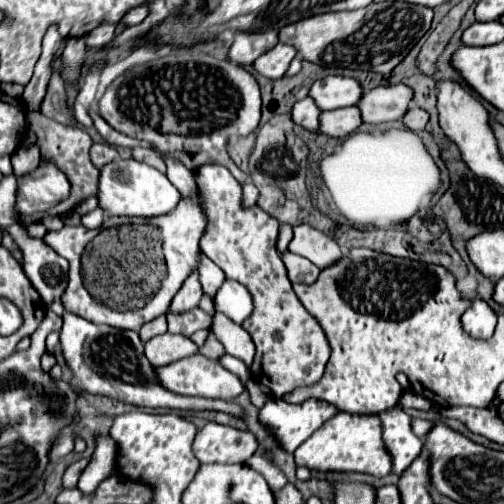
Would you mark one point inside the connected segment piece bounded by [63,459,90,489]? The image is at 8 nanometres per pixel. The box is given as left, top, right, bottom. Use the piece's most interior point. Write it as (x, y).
(71, 477)

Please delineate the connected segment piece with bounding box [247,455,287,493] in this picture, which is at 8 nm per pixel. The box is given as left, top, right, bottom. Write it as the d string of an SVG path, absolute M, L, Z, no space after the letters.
M253 455L253 457L247 459L247 465L253 467L255 471L259 471L259 473L267 479L267 483L269 483L269 487L271 487L273 493L279 491L279 489L283 489L283 485L287 485L287 477L283 475L283 471L277 469L273 463L269 463L269 461L263 459L263 457Z

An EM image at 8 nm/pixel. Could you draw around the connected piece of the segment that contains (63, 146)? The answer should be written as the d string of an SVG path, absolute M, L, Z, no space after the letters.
M29 113L27 123L29 123L29 131L33 131L37 135L37 145L41 149L41 165L55 163L67 175L67 179L71 181L71 195L67 197L67 201L61 201L55 209L49 209L45 213L17 217L17 221L23 227L29 227L31 223L39 223L45 215L61 217L61 215L67 215L67 213L75 211L75 207L81 201L85 201L85 199L89 199L89 197L93 197L97 193L97 177L99 177L99 169L89 161L89 149L91 149L93 141L91 141L91 137L89 137L89 133L85 129L61 125L61 123L53 121L53 119L47 119L43 113Z

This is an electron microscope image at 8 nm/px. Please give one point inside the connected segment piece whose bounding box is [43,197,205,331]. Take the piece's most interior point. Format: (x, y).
(123, 269)

